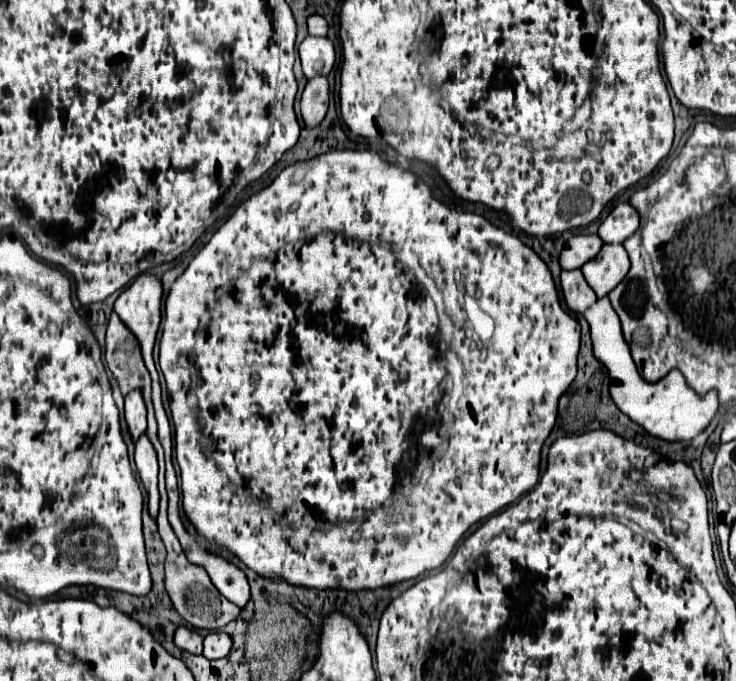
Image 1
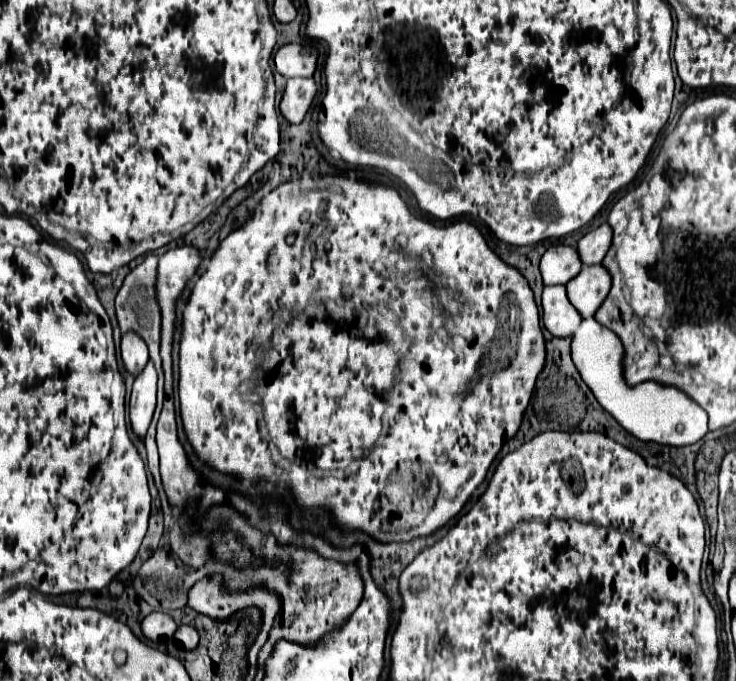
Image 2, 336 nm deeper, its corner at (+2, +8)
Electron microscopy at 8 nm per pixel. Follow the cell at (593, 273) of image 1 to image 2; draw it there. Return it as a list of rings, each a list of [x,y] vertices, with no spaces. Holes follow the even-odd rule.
[[[602,263],[586,265],[572,281],[566,283],[568,299],[580,311],[582,317],[590,317],[602,305],[610,285],[612,275],[608,273],[608,269],[604,269]]]

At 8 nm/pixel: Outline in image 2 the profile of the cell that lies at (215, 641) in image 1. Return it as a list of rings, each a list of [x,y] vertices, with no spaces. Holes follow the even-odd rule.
[[[180,625],[178,631],[176,631],[176,635],[174,635],[174,639],[176,639],[186,651],[192,651],[192,649],[198,647],[198,641],[200,641],[198,637],[200,637],[198,631],[192,629],[192,627],[188,627],[188,625]]]

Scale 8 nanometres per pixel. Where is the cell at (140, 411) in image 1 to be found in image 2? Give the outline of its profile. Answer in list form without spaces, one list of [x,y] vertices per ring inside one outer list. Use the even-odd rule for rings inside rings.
[[[128,333],[122,337],[120,355],[126,371],[132,377],[138,377],[138,373],[144,371],[144,365],[148,365],[148,347],[140,337],[136,337],[136,333]]]

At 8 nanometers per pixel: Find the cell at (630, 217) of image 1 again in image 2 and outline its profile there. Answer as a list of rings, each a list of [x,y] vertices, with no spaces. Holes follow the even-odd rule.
[[[602,223],[598,229],[586,233],[578,241],[578,253],[584,265],[594,265],[600,263],[610,249],[612,243],[612,227],[608,223]]]

